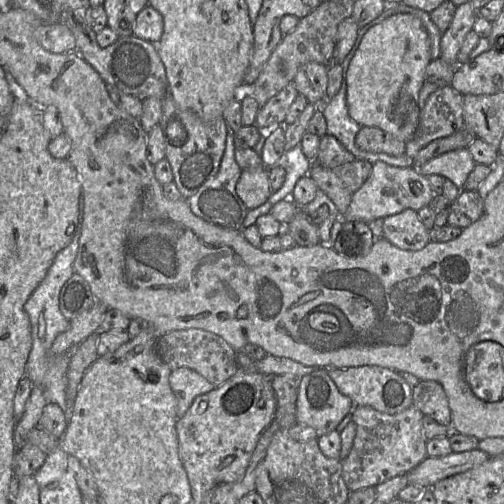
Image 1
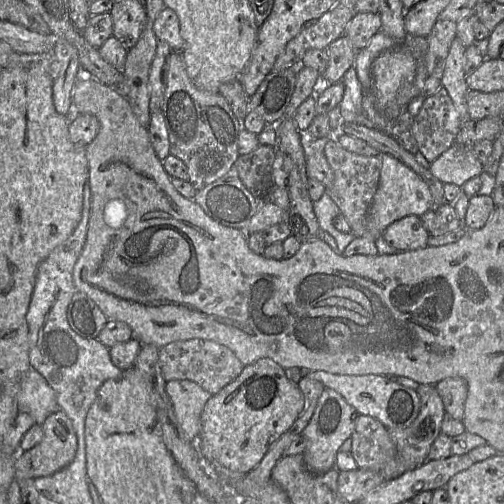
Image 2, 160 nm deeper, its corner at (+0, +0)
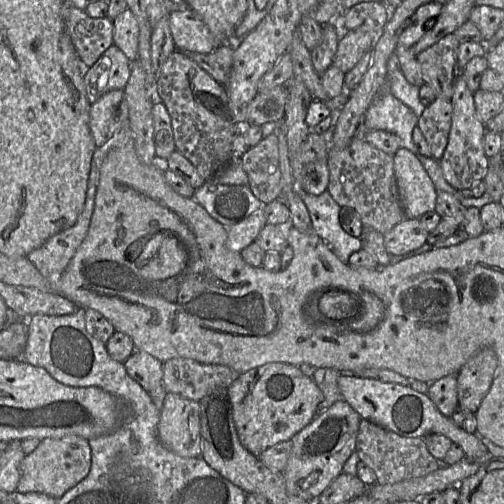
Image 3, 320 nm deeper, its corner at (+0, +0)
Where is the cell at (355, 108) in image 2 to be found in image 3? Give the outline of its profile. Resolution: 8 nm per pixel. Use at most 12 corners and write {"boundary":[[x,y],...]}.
{"boundary":[[388,90],[369,106],[363,130],[384,130],[401,148],[420,154],[412,139],[418,117]]}

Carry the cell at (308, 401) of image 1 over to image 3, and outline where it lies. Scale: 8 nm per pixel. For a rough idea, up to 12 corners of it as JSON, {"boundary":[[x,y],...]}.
{"boundary":[[334,402],[292,439],[287,492],[315,501],[343,472],[362,418]]}

